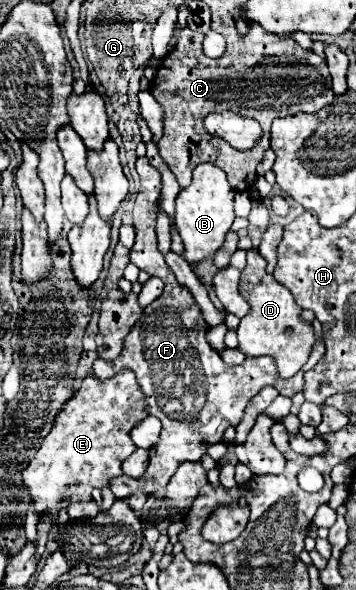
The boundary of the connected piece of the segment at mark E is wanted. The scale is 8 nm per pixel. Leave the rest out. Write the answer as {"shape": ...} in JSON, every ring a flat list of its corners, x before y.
{"shape":[[120,371,104,383,94,379,94,375,82,379,80,389,64,405,52,431,44,437,34,459,22,471,30,497,46,509,68,497,88,499,92,497,92,489,108,487,112,477,122,475,122,461,136,449,128,433,144,417,148,417,144,395,132,371]]}

